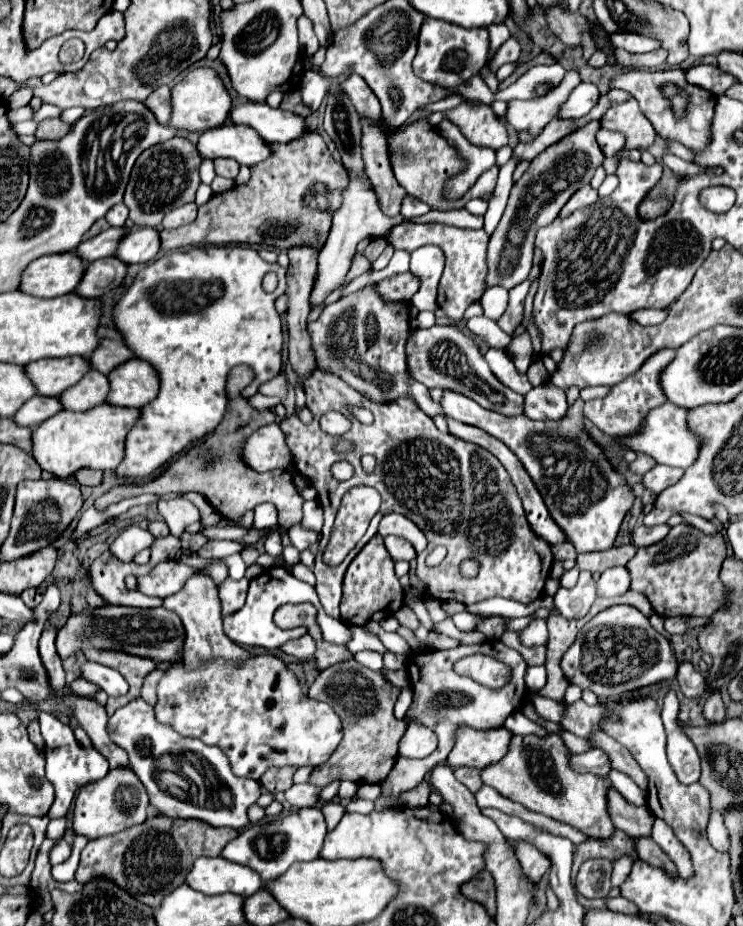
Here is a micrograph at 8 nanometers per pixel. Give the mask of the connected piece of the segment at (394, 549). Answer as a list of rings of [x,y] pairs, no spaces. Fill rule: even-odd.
[[[385,536],[385,548],[387,548],[387,552],[391,554],[393,560],[411,560],[411,558],[415,558],[415,548],[405,538]]]

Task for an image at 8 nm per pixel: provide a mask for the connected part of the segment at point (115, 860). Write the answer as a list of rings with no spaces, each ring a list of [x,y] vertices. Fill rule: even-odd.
[[[149,816],[143,824],[131,826],[119,834],[89,840],[81,852],[75,880],[87,884],[91,878],[111,878],[135,900],[157,908],[171,890],[185,882],[187,870],[199,856],[219,856],[227,842],[235,840],[239,830],[215,828],[199,820],[181,820],[167,816]]]

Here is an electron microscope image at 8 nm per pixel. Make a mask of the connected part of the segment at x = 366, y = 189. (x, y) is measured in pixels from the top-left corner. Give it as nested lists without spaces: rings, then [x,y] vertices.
[[[349,176],[349,186],[343,190],[343,206],[333,214],[331,234],[319,252],[319,278],[315,278],[315,290],[311,290],[311,308],[321,306],[325,298],[345,280],[355,256],[355,248],[363,238],[383,238],[391,226],[402,223],[406,223],[406,220],[401,214],[388,217],[379,210],[375,190],[367,180]]]

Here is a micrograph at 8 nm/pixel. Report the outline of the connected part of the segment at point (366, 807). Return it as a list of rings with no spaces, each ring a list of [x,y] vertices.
[[[356,799],[346,806],[346,812],[358,812],[361,814],[369,814],[374,810],[374,802],[365,799]]]

